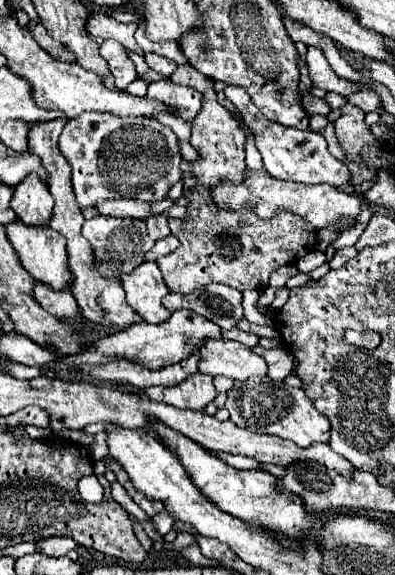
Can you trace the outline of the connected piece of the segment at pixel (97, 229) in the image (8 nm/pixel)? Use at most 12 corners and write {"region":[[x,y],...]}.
{"region":[[96,216],[82,236],[96,270],[130,274],[154,244],[144,220]]}

